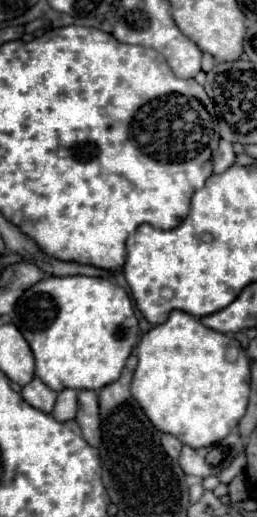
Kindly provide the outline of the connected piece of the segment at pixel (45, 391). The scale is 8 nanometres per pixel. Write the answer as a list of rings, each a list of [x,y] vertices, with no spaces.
[[[37,376],[25,384],[21,388],[21,396],[25,398],[25,402],[29,402],[33,408],[43,410],[43,412],[51,412],[53,404],[57,400],[57,392],[53,392],[51,388],[47,388]]]

